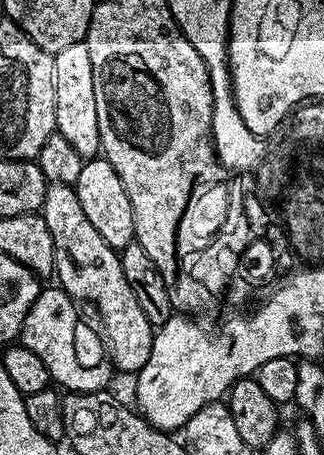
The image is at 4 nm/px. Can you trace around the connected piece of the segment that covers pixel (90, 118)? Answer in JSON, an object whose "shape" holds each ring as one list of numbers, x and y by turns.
{"shape":[[87,41,70,44,55,54,54,84,56,85,56,129,85,160,101,153,98,136,98,104,94,104,94,68,90,64]]}

